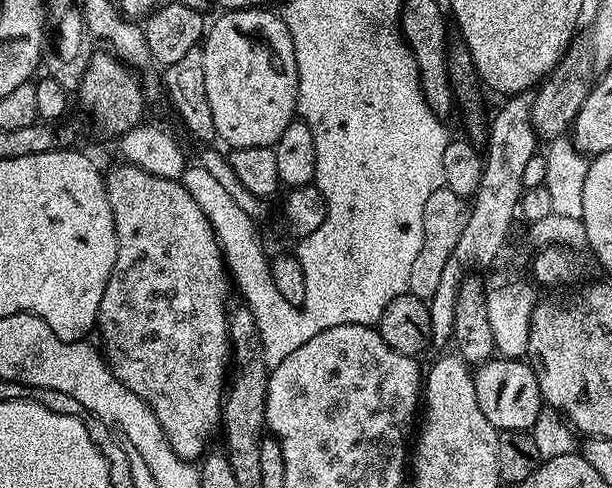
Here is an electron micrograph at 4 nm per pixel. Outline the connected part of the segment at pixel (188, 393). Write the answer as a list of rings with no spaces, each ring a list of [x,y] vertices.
[[[130,164],[119,165],[123,166],[115,166],[111,171],[108,169],[105,174],[107,195],[113,212],[115,235],[119,247],[117,248],[117,260],[113,264],[113,272],[109,276],[109,284],[105,288],[105,296],[101,296],[99,305],[97,335],[99,334],[100,340],[103,341],[101,350],[105,355],[107,365],[111,367],[113,376],[117,376],[117,380],[121,380],[121,384],[125,384],[125,388],[129,388],[129,392],[137,392],[137,396],[141,396],[141,400],[145,400],[145,404],[153,412],[153,416],[157,416],[157,424],[161,424],[161,432],[165,432],[165,440],[173,448],[176,456],[188,460],[199,460],[204,457],[205,451],[208,449],[206,446],[207,441],[211,438],[211,433],[214,430],[216,433],[217,419],[221,414],[221,399],[225,394],[225,379],[228,377],[229,363],[233,358],[231,337],[227,331],[229,271],[224,265],[222,248],[219,247],[213,227],[201,208],[197,206],[197,201],[193,200],[193,196],[183,187],[182,181],[174,182],[157,176],[149,176],[149,172]]]

